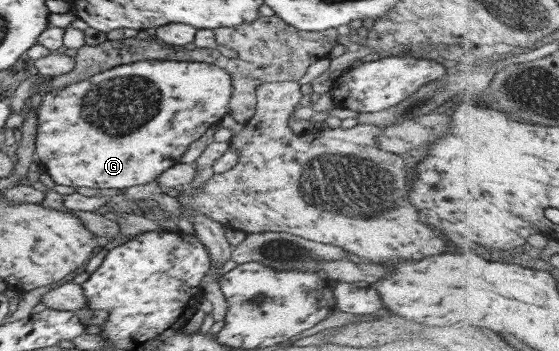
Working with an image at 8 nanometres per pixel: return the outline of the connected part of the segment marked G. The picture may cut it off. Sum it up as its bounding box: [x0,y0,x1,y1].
[25,59,233,189]

